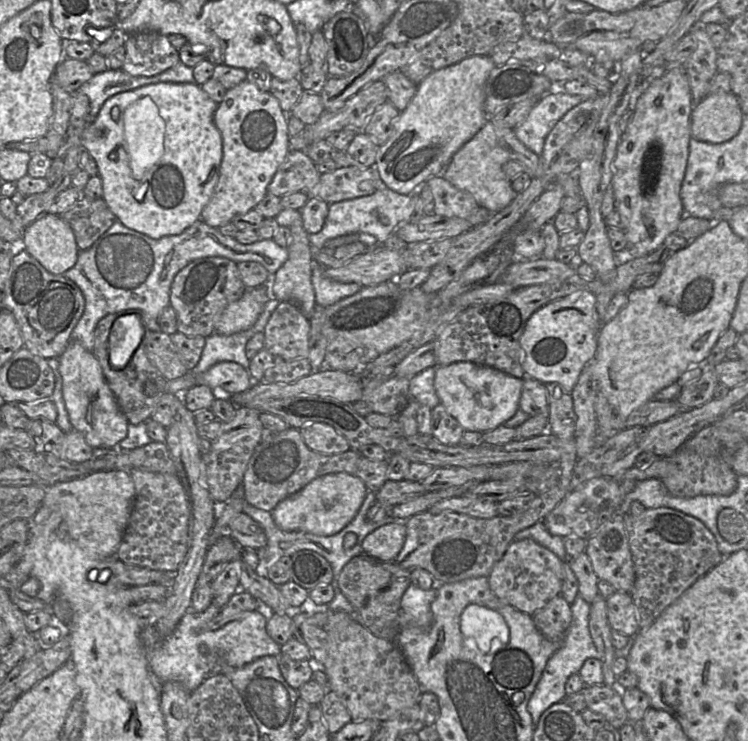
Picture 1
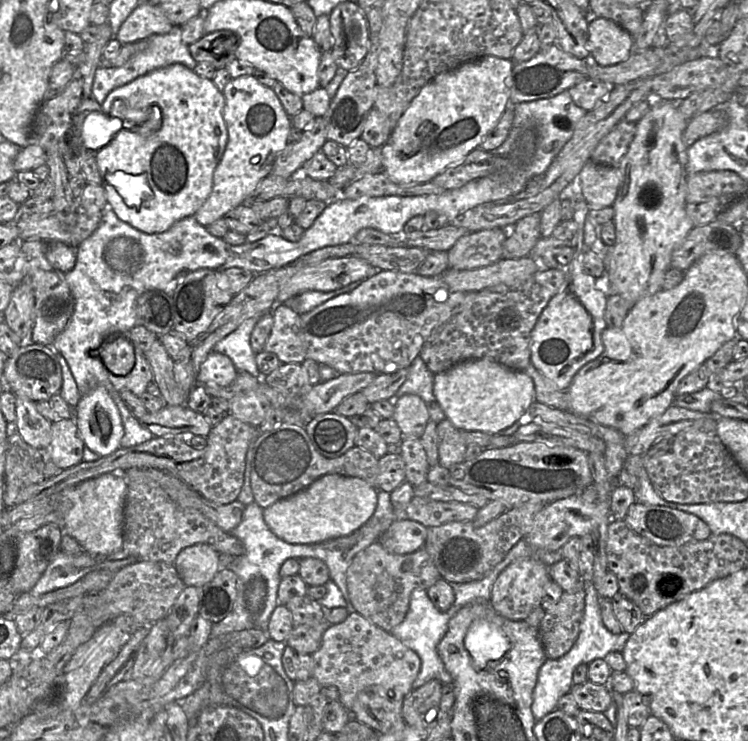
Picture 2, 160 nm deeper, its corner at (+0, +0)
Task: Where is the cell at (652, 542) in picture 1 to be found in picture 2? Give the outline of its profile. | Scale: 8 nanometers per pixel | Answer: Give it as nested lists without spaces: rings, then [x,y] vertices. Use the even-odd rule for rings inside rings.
[[[638,501],[629,507],[624,521],[635,533],[658,546],[678,547],[690,541],[706,540],[712,534],[709,526],[694,514]]]

